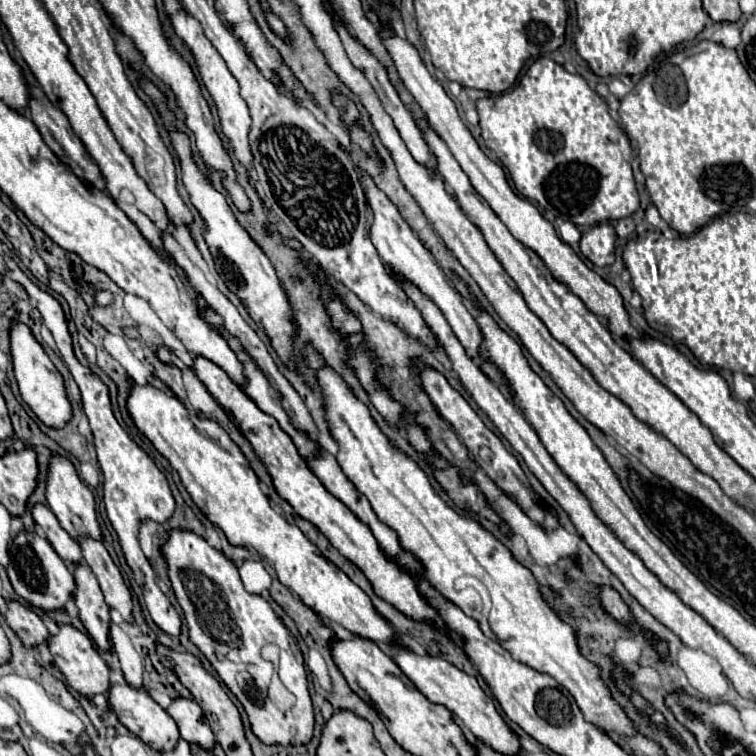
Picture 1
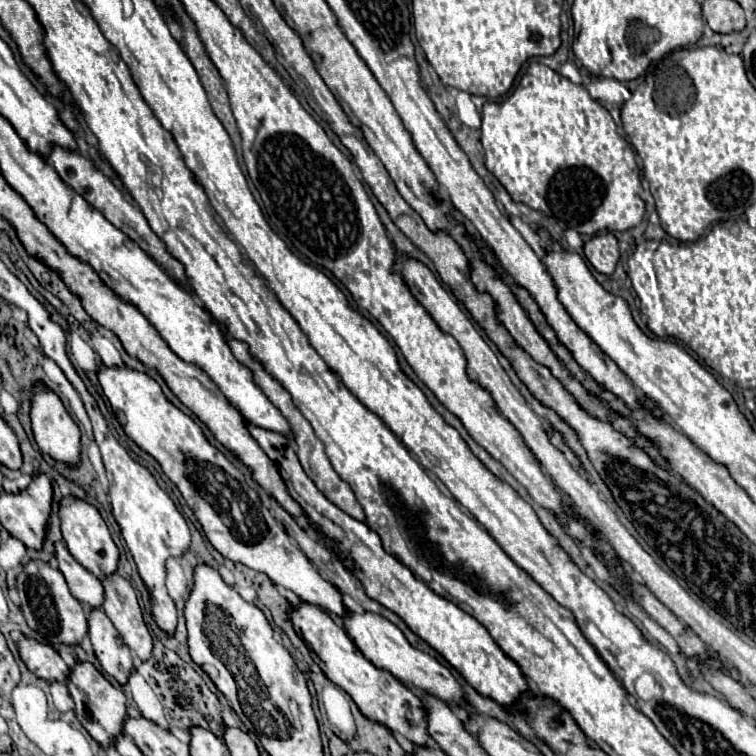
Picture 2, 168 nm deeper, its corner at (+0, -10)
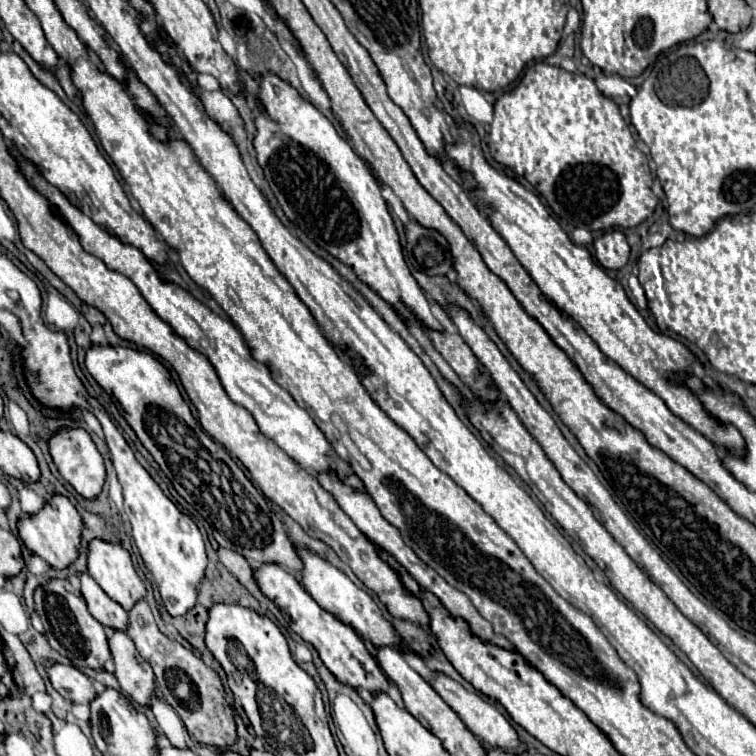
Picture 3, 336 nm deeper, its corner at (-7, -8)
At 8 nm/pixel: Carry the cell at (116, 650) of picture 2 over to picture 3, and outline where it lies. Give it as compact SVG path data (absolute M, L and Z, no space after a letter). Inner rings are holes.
M120 630L112 632L110 652L114 658L116 672L124 694L132 698L138 706L150 706L156 696L156 676L150 664L138 654L134 642Z

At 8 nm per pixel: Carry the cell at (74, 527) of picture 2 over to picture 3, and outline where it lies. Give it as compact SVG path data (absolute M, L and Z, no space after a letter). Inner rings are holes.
M90 542L88 574L126 612L146 596L146 586L136 574L130 554L118 542Z

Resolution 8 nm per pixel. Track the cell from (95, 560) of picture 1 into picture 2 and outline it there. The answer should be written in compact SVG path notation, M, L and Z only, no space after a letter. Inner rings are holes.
M119 574L105 576L105 580L101 580L101 584L105 590L105 600L103 600L105 614L109 616L113 626L119 630L125 644L141 660L147 660L151 656L153 640L143 622L135 590Z

